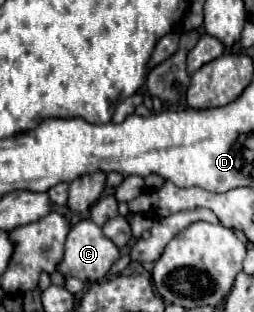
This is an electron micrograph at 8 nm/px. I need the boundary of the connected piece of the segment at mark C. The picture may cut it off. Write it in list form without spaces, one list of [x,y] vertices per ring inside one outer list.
[[[81,220],[67,234],[65,258],[59,264],[59,272],[83,282],[97,282],[107,276],[117,258],[119,250],[103,230],[93,220]]]

